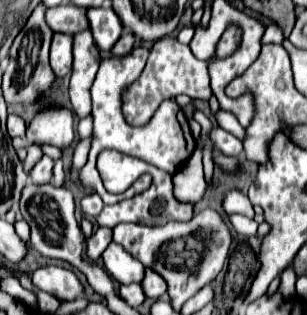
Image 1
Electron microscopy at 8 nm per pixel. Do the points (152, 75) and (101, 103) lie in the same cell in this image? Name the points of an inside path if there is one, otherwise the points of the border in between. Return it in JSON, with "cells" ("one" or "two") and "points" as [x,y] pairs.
{"cells":"two","points":[[149,51],[149,57],[142,75],[123,90],[121,102],[124,119],[131,126],[147,125],[156,110],[159,109],[162,101],[174,99]]}

